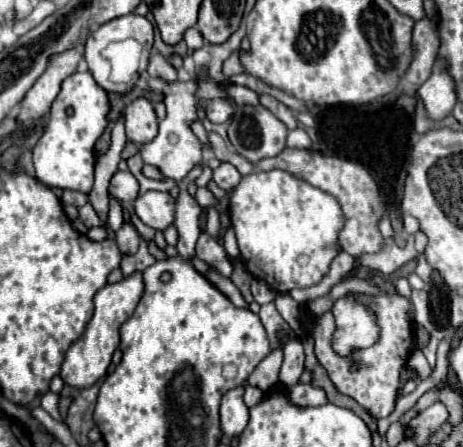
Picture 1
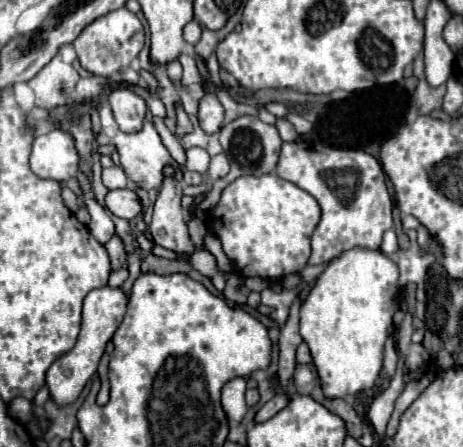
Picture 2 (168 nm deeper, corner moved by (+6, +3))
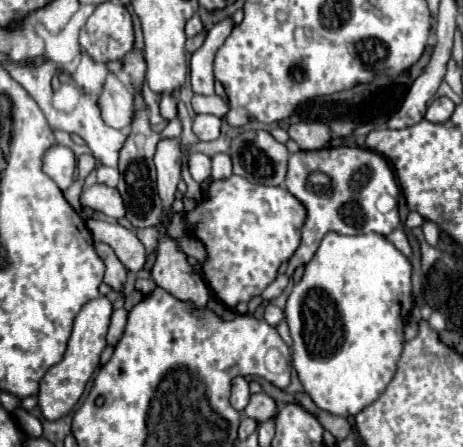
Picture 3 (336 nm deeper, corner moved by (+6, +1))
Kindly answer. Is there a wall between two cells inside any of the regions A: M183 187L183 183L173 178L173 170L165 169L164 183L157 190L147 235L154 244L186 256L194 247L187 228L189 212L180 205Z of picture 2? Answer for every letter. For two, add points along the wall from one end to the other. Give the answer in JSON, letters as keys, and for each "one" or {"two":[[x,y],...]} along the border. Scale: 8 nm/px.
{"A":"one"}

